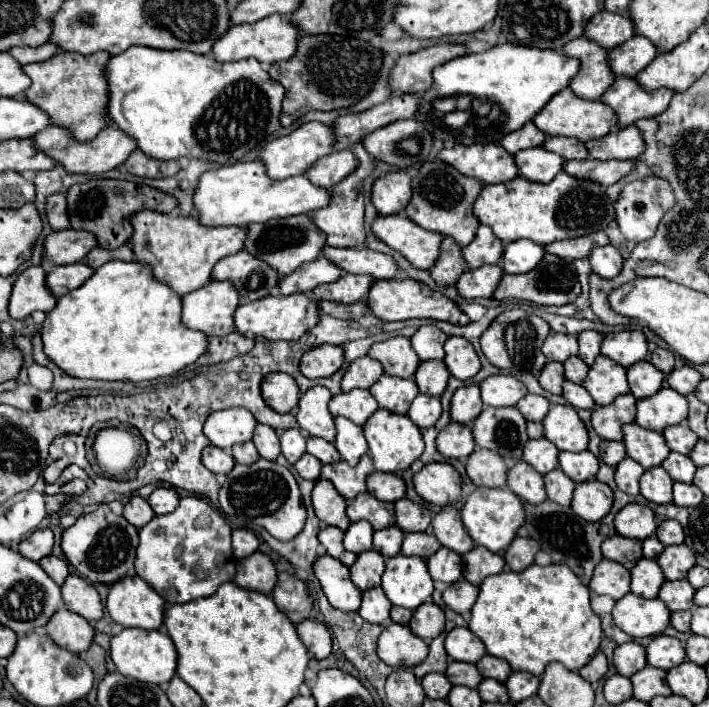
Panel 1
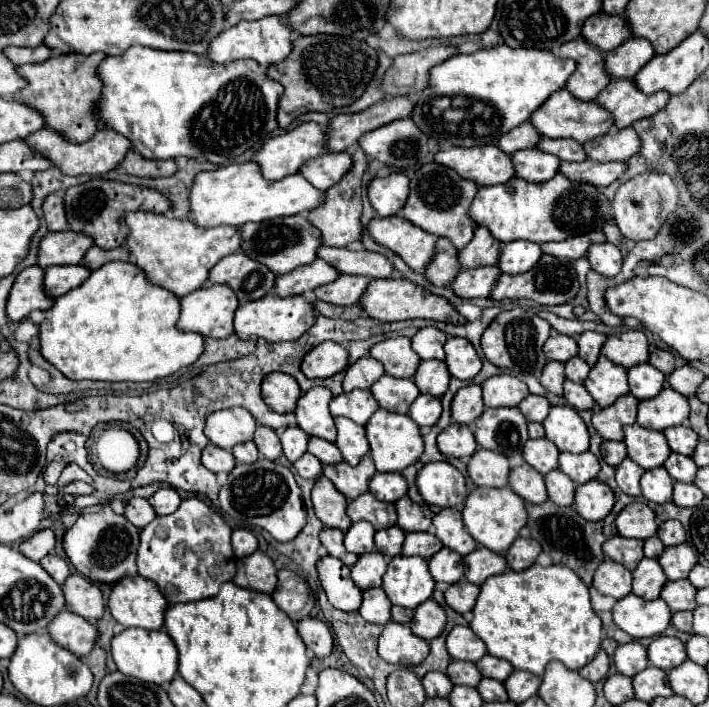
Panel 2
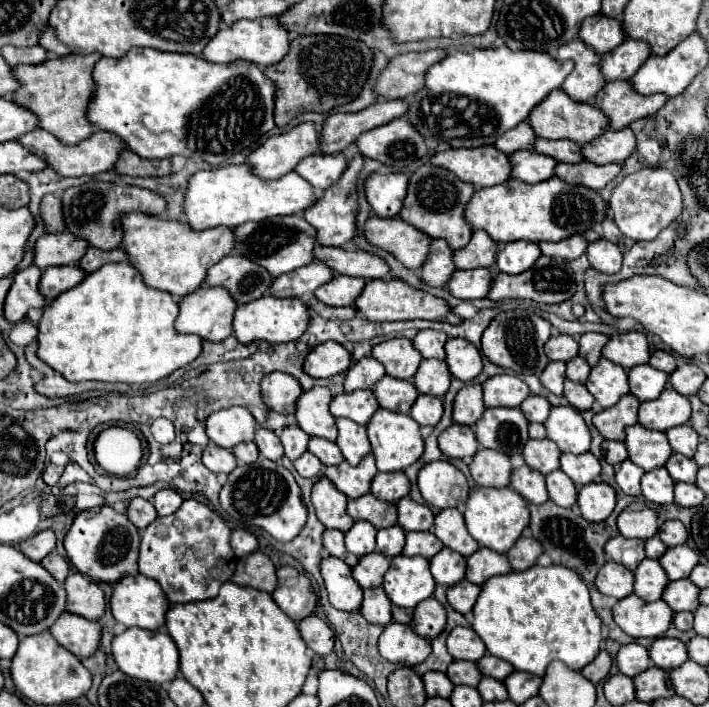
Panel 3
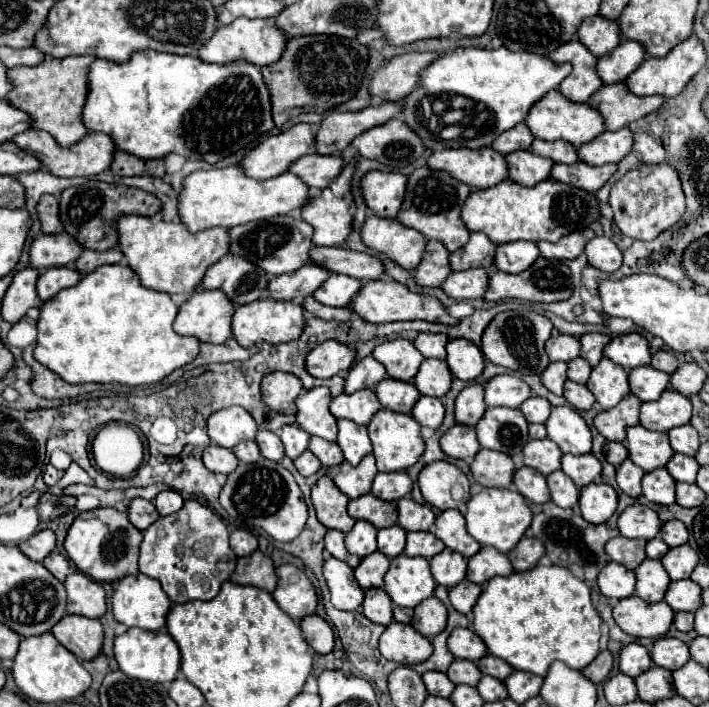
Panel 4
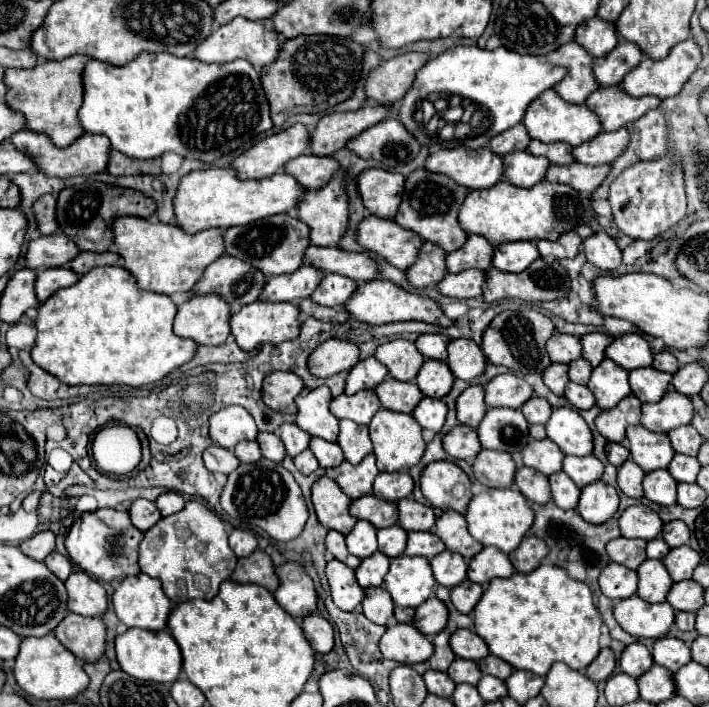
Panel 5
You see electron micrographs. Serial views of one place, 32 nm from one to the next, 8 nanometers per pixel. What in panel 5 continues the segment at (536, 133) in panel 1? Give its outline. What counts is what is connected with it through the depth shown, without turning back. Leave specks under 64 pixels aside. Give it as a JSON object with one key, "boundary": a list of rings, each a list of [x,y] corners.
{"boundary":[[[516,124],[514,128],[508,128],[504,130],[500,136],[494,136],[488,144],[488,148],[492,152],[496,152],[498,156],[504,156],[508,152],[514,152],[514,150],[526,150],[530,142],[530,136],[524,128],[524,124]]]}

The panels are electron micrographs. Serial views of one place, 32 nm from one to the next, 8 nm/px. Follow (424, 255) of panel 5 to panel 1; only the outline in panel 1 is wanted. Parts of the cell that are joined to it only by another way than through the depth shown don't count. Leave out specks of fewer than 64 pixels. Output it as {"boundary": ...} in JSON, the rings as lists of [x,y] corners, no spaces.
{"boundary":[[[444,238],[440,244],[440,256],[436,260],[436,264],[428,270],[432,280],[438,286],[450,286],[458,280],[458,276],[466,270],[466,264],[462,260],[462,250],[456,246],[454,240]]]}

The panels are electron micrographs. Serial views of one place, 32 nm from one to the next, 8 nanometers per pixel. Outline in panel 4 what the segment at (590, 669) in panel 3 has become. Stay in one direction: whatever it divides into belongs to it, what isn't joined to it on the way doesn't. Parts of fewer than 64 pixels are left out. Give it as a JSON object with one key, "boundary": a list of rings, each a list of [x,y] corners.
{"boundary":[[[602,650],[602,652],[592,660],[592,664],[588,664],[588,666],[584,668],[584,676],[586,676],[588,680],[596,682],[596,684],[598,684],[598,682],[604,682],[604,680],[608,678],[612,666],[614,666],[614,656],[610,654],[610,650]]]}

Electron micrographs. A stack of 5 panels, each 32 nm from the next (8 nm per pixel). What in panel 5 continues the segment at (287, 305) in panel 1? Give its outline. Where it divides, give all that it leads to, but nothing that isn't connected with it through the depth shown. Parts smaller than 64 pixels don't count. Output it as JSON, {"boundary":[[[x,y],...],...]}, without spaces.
{"boundary":[[[252,302],[246,304],[240,312],[230,316],[230,328],[232,328],[232,336],[236,338],[236,344],[250,352],[260,344],[282,344],[286,340],[294,340],[300,334],[300,322],[298,322],[298,306],[290,304],[290,302]]]}

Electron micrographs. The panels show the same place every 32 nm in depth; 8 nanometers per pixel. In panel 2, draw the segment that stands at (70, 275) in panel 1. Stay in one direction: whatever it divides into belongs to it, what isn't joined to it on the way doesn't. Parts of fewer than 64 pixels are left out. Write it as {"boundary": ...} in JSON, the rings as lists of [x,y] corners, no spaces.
{"boundary":[[[50,266],[44,270],[44,292],[50,298],[58,298],[76,288],[90,276],[90,270],[78,266]]]}

